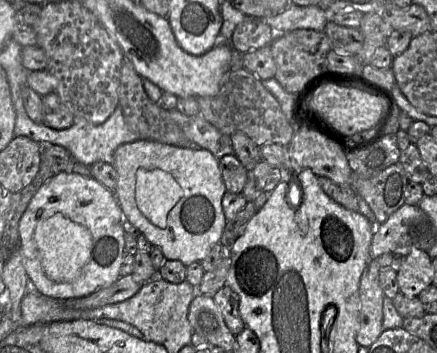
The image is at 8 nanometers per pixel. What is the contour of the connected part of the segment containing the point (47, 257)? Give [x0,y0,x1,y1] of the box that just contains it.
[18,171,125,299]

